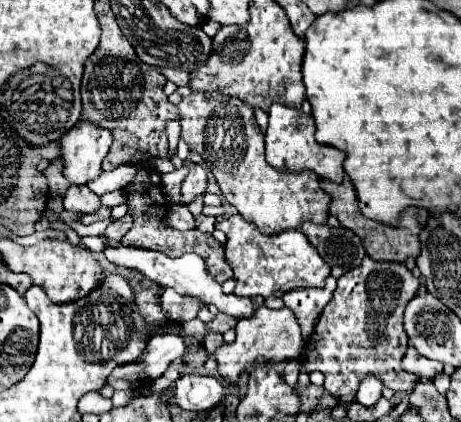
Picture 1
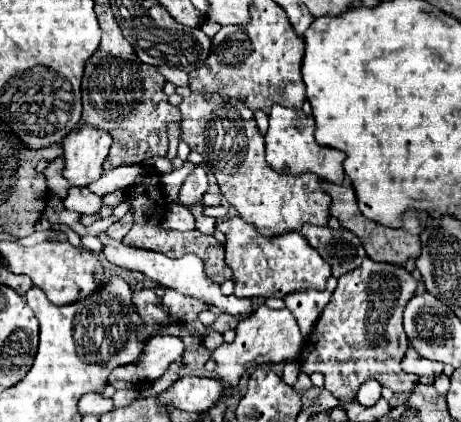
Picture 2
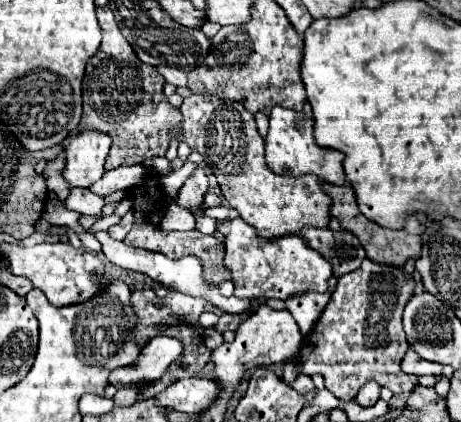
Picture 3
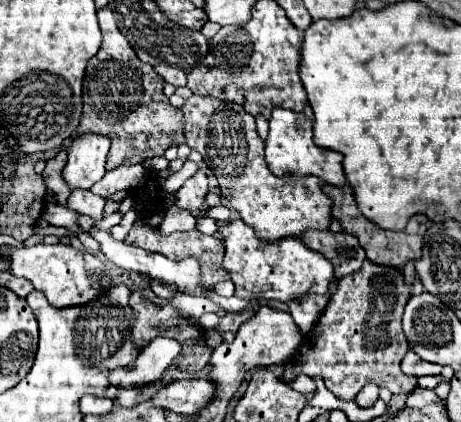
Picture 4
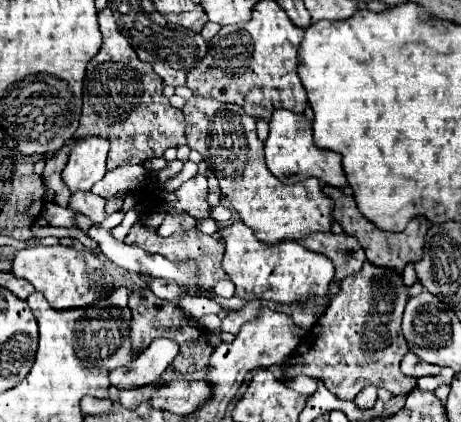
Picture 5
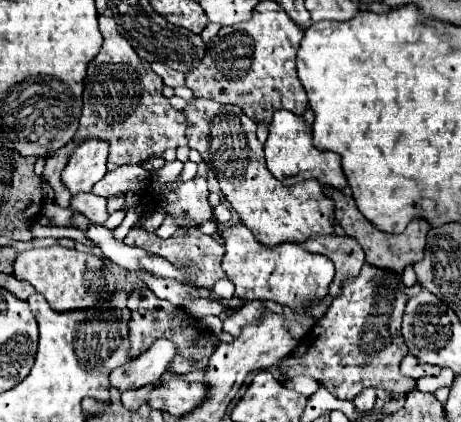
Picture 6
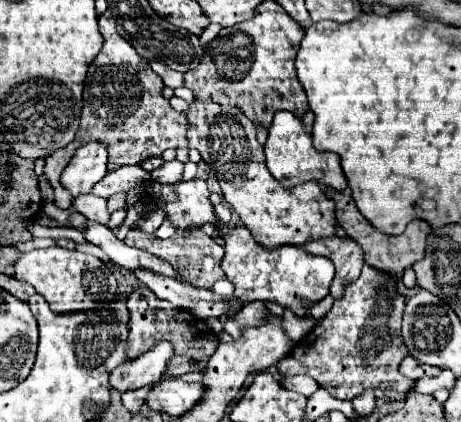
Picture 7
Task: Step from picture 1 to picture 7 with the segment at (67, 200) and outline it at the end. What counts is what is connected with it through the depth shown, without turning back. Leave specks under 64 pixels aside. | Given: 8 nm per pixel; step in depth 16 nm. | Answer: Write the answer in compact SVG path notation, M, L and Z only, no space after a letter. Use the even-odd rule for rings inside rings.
M84 194L84 196L76 196L76 200L72 200L72 208L80 214L84 214L88 220L98 222L98 224L106 224L110 214L106 210L106 200L94 194Z

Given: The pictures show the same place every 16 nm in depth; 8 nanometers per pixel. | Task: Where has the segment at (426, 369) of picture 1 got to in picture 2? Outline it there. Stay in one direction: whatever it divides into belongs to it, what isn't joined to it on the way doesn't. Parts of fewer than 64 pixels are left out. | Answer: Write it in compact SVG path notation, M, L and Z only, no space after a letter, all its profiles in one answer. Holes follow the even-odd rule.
M412 346L408 348L408 352L402 360L402 370L410 372L410 374L416 374L416 376L438 376L438 374L442 374L442 368L444 366L440 362L422 358Z

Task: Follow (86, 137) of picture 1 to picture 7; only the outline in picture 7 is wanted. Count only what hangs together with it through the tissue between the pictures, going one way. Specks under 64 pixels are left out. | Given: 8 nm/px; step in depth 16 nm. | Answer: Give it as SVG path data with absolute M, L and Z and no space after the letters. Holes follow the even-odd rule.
M88 142L76 148L70 164L64 168L60 182L70 190L72 196L86 194L106 174L106 144Z

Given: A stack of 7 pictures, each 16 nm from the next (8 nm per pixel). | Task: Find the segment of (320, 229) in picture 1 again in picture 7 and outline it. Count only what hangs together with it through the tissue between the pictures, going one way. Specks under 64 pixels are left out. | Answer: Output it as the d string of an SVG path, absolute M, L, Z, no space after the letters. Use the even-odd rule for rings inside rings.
M326 236L316 238L304 244L304 250L310 254L326 256L336 266L336 276L330 284L332 298L340 298L344 292L344 284L350 280L356 280L360 276L360 270L364 266L364 252L352 238L340 238L340 236Z

